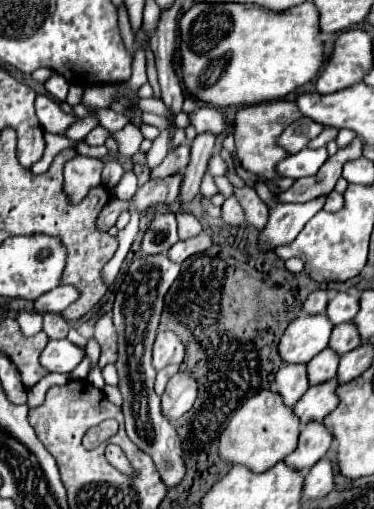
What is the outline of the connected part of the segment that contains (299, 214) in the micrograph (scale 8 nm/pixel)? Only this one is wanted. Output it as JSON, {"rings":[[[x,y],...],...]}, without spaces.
{"rings":[[[262,181],[256,183],[256,193],[270,207],[268,225],[264,227],[264,231],[260,231],[262,249],[274,249],[276,245],[290,243],[302,231],[302,227],[324,207],[324,203],[328,199],[328,195],[320,195],[312,201],[296,203],[296,205],[278,203],[276,197],[272,195],[272,191]]]}

